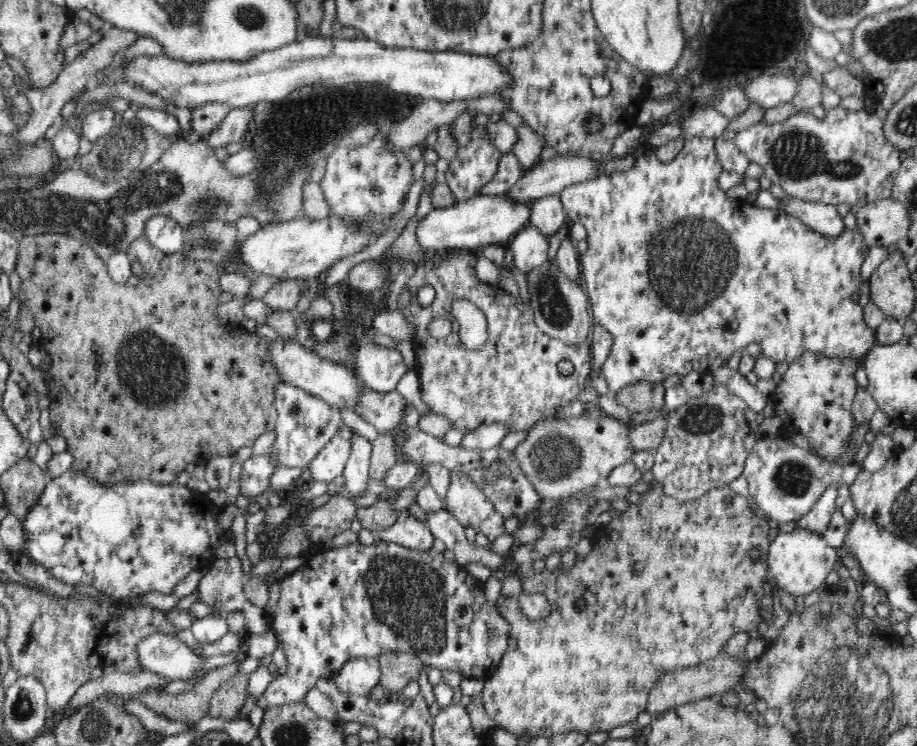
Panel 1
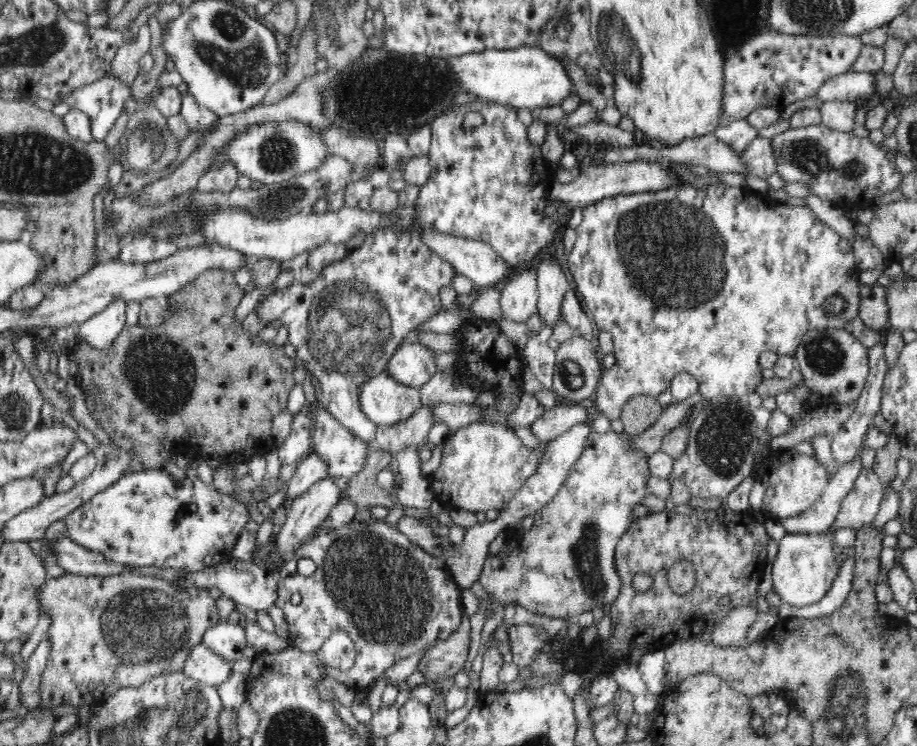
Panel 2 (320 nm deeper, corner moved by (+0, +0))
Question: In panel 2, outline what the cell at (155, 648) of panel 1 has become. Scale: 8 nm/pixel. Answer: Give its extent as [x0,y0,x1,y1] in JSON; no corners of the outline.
[184,644,233,687]

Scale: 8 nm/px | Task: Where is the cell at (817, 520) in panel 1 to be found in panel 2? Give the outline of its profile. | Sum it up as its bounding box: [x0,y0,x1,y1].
[831,342,887,466]

